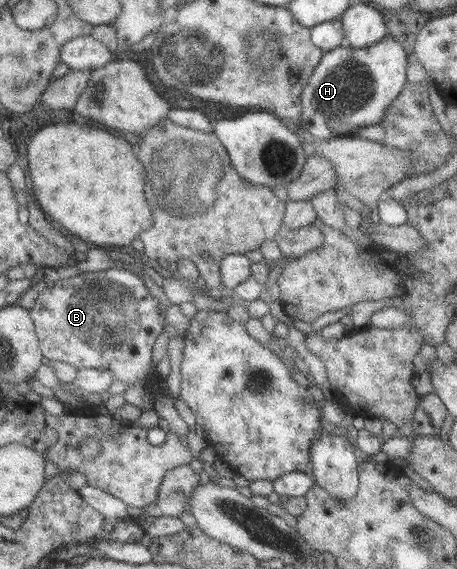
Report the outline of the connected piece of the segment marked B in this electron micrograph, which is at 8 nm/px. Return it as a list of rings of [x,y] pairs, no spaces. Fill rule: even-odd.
[[[111,267],[48,283],[28,313],[43,357],[71,364],[76,370],[109,370],[114,380],[122,381],[126,387],[145,377],[154,401],[164,381],[151,368],[151,347],[166,323],[159,306],[139,276]]]

